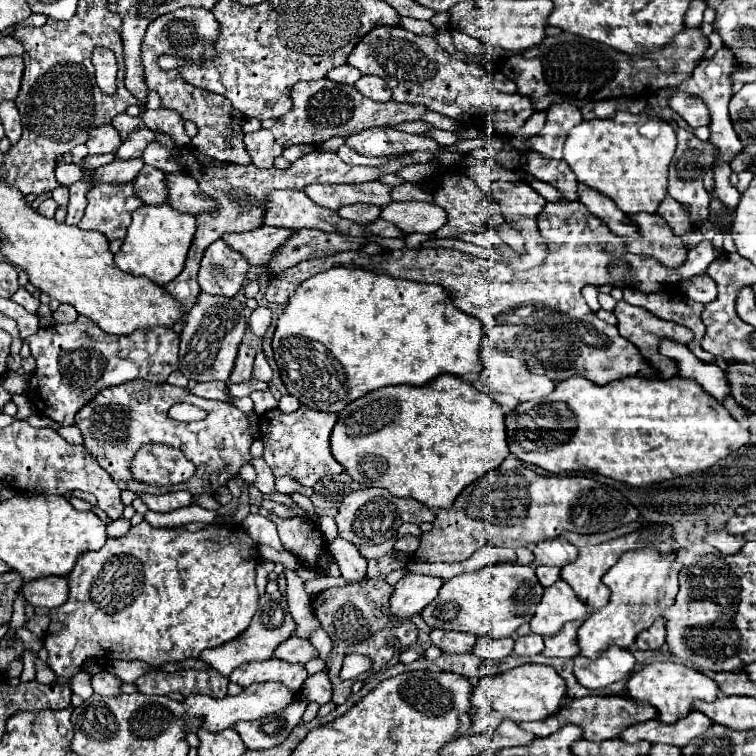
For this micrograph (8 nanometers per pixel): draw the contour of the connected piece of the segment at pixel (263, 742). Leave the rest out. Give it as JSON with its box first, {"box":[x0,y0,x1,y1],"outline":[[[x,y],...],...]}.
{"box":[232,699,306,749],"outline":[[[298,699],[292,707],[286,707],[276,715],[268,715],[258,721],[234,723],[232,729],[242,737],[246,749],[270,749],[280,745],[290,735],[290,731],[302,721],[304,709],[306,703]]]}

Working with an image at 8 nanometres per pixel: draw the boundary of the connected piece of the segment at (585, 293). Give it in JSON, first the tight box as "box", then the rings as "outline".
{"box":[582,285,601,312],"outline":[[[585,285],[582,290],[582,296],[586,303],[593,312],[597,312],[601,307],[598,301],[599,286],[596,285]]]}

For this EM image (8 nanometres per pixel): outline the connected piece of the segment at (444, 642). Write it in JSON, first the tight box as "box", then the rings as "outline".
{"box":[430,629,476,653],"outline":[[[434,629],[430,637],[432,637],[432,643],[440,647],[444,653],[470,653],[476,643],[476,635],[460,633],[460,631]]]}

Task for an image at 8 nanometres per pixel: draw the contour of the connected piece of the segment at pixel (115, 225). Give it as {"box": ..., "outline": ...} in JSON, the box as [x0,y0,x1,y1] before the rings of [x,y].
{"box":[78,183,144,241],"outline":[[[100,183],[88,193],[88,207],[78,223],[80,229],[100,231],[108,241],[124,239],[130,215],[144,203],[136,197],[130,183]]]}

